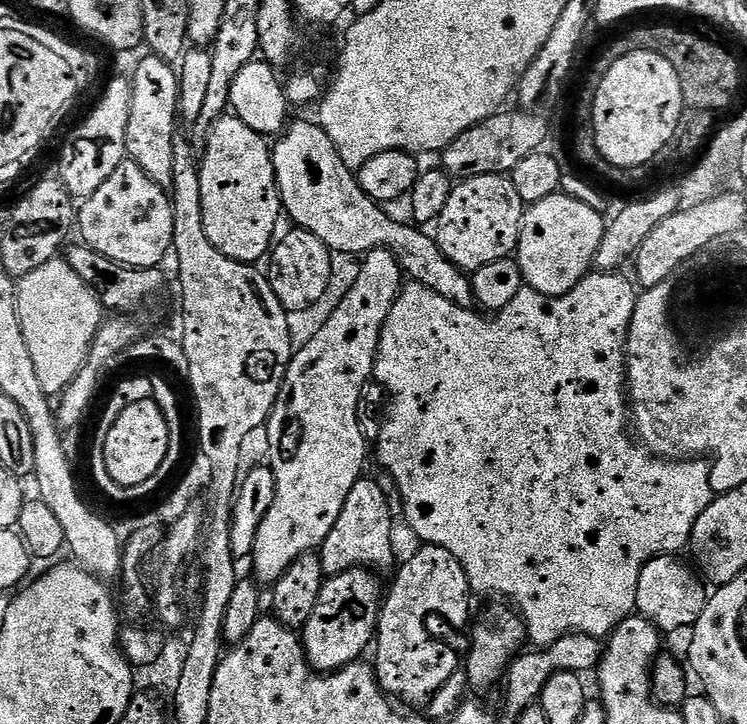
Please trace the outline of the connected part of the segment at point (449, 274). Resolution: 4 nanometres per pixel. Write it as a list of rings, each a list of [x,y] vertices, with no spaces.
[[[293,119],[288,127],[275,137],[271,149],[274,174],[280,191],[280,202],[287,219],[289,216],[295,227],[305,228],[310,234],[314,234],[314,238],[321,240],[328,249],[336,254],[349,252],[350,255],[359,257],[361,254],[373,252],[375,248],[387,248],[394,254],[394,258],[400,264],[401,273],[409,281],[442,294],[442,298],[446,298],[458,306],[473,307],[474,297],[469,273],[454,266],[454,262],[450,262],[444,257],[442,250],[436,244],[435,235],[428,233],[427,236],[424,233],[427,231],[421,230],[411,223],[408,223],[409,225],[399,224],[398,221],[391,220],[384,213],[387,211],[364,193],[357,173],[348,168],[346,162],[342,162],[342,158],[338,158],[338,150],[334,146],[334,142],[330,142],[330,134],[326,134],[326,130],[322,130],[319,123],[312,121],[311,124],[308,120]]]

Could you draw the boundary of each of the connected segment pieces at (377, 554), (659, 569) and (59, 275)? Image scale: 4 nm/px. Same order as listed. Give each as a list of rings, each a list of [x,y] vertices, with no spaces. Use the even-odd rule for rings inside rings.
[[[361,478],[354,490],[350,490],[346,506],[342,506],[338,522],[334,522],[334,530],[320,543],[318,555],[325,577],[337,576],[352,568],[367,568],[377,574],[391,573],[397,563],[392,549],[392,512],[388,509],[388,496],[378,481],[368,479]]]
[[[674,554],[655,556],[643,567],[638,580],[636,609],[663,633],[693,627],[705,609],[708,588],[700,574]]]
[[[57,258],[46,262],[46,266],[38,266],[34,274],[19,277],[16,290],[18,302],[18,318],[22,326],[22,334],[26,338],[26,346],[30,350],[30,359],[34,361],[34,371],[38,374],[38,382],[49,398],[59,397],[72,385],[74,378],[88,361],[92,343],[102,323],[102,305],[99,296],[92,287],[68,265],[67,259]]]

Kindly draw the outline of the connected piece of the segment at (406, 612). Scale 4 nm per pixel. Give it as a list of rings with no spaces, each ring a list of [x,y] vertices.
[[[424,544],[404,565],[402,564],[395,569],[396,581],[393,582],[392,589],[389,592],[387,589],[386,595],[383,597],[380,605],[380,621],[376,623],[374,637],[376,683],[389,698],[395,698],[397,701],[400,699],[404,704],[424,704],[435,692],[442,691],[444,683],[456,672],[455,650],[450,645],[435,640],[428,633],[428,619],[431,616],[441,616],[450,627],[466,627],[465,629],[467,629],[469,627],[468,611],[472,608],[474,593],[471,586],[468,585],[466,570],[462,570],[458,558],[454,558],[454,554],[450,554],[450,550],[442,550],[433,544]]]

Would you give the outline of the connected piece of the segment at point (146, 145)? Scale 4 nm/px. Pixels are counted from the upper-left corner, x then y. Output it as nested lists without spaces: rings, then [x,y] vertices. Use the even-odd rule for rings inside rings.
[[[153,54],[130,76],[132,105],[130,122],[126,126],[126,150],[128,156],[159,188],[171,189],[174,178],[174,138],[178,134],[178,113],[180,111],[180,77],[171,63]]]

